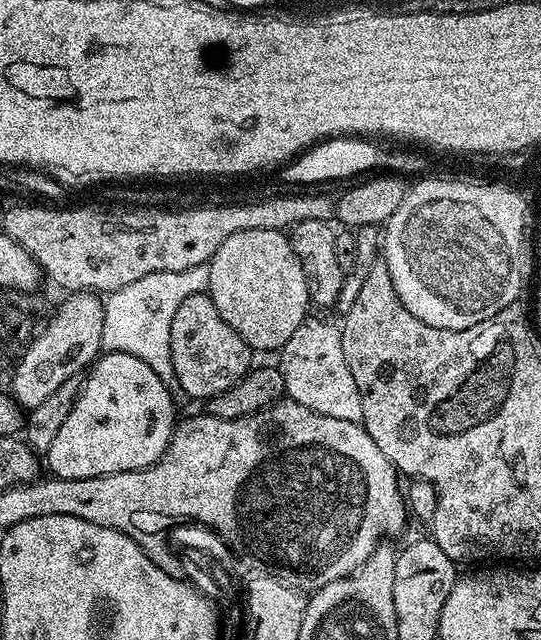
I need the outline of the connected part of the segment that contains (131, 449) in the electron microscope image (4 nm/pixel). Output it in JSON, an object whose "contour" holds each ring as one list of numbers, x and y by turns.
{"contour":[[105,352,87,370,74,407,70,407,70,415,66,415,58,436,54,443,50,443,46,454,47,472,62,479,94,479,102,475,150,467,170,443,172,430,178,424,176,413,178,407,172,401,171,391,167,389,166,383,142,359,130,354]]}

